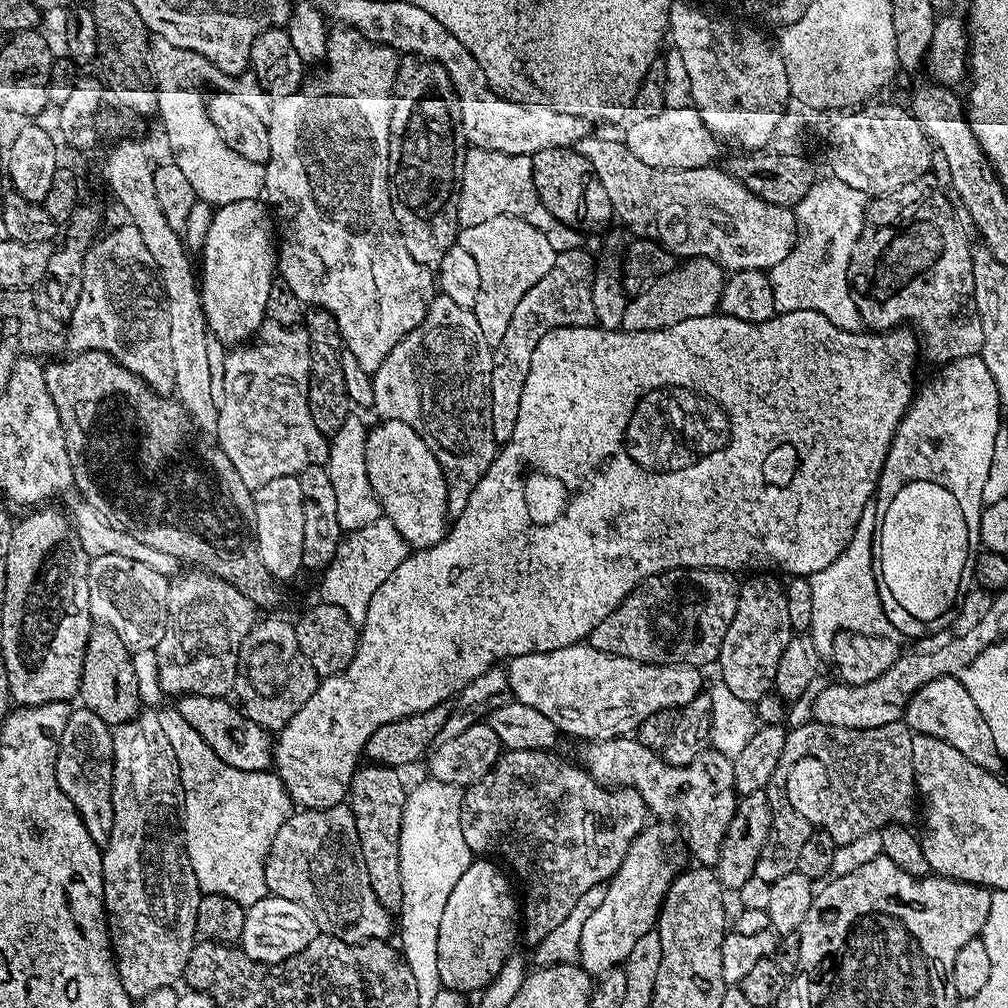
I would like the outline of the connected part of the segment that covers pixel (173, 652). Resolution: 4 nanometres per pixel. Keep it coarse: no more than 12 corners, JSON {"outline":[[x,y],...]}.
{"outline":[[230,579],[168,586],[154,649],[172,698],[227,697],[258,608]]}

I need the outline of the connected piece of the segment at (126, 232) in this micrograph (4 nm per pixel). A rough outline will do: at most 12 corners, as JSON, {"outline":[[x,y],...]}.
{"outline":[[138,227],[78,272],[69,353],[105,352],[176,391],[170,319]]}

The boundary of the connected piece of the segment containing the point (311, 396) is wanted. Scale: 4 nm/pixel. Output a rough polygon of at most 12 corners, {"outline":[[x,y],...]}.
{"outline":[[307,309],[310,418],[330,438],[354,412],[345,344],[329,312]]}

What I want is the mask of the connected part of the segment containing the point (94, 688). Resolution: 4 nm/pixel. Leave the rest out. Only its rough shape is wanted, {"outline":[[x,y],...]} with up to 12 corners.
{"outline":[[96,624],[78,700],[102,722],[140,715],[132,649]]}

